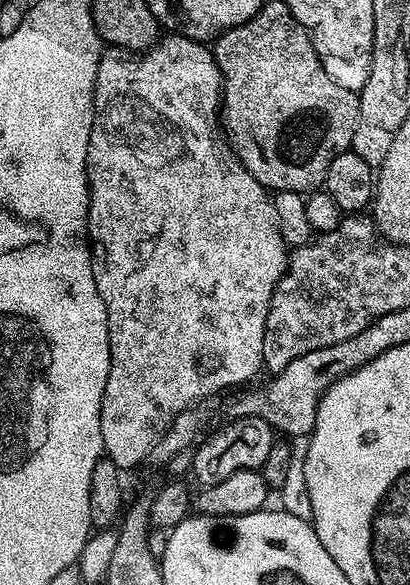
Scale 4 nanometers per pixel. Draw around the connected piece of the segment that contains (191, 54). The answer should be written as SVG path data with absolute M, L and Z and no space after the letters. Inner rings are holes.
M164 35L164 36L161 36L161 37L160 37L160 38L159 38L159 40L157 40L157 42L156 42L156 44L155 44L155 45L153 45L153 46L152 46L152 48L151 48L151 49L145 49L145 50L143 50L143 51L133 51L133 50L130 50L130 49L117 49L117 48L115 48L115 47L108 47L108 48L105 48L105 49L104 49L104 50L103 50L103 52L101 52L101 54L100 54L100 62L99 62L99 63L98 63L98 73L97 73L97 75L96 75L96 78L95 78L95 79L94 79L94 99L93 99L93 100L92 100L92 130L91 130L91 131L90 131L90 143L89 143L89 144L88 144L88 158L87 158L87 159L86 159L86 167L87 167L87 168L88 168L88 188L89 188L89 190L90 190L90 192L89 192L89 195L88 195L88 239L89 239L89 242L90 242L90 244L91 244L91 246L92 246L92 270L93 270L93 271L94 271L94 283L95 283L95 284L96 284L96 286L97 286L97 287L98 287L98 295L102 295L102 303L106 303L106 315L107 315L107 316L108 316L108 330L109 330L109 331L110 331L110 375L109 375L109 376L108 376L108 378L107 378L107 379L106 379L106 391L105 391L105 392L104 392L104 394L103 394L103 395L102 395L102 443L103 443L103 444L104 444L104 451L105 451L105 454L106 454L106 457L107 457L107 460L110 460L110 461L113 461L113 462L114 462L114 464L116 464L116 468L117 468L117 469L119 469L119 470L121 470L121 471L127 471L127 469L132 469L132 468L134 468L134 467L135 467L135 465L139 465L139 467L140 467L140 466L143 466L143 465L144 465L144 464L145 464L145 461L146 461L146 459L147 459L147 455L148 455L148 454L149 454L149 452L150 452L150 449L151 449L151 448L152 448L152 447L154 447L154 445L155 445L155 444L156 444L156 443L158 443L158 441L159 441L159 440L160 440L160 439L162 439L162 435L163 435L163 433L164 433L164 432L166 432L166 431L167 431L167 429L168 429L168 425L169 425L169 424L170 424L170 423L171 423L171 421L172 421L172 420L173 420L173 419L174 419L174 417L175 417L175 416L176 416L176 415L178 415L178 413L179 413L179 412L180 412L180 411L184 411L184 410L186 410L186 408L190 408L190 407L191 407L191 406L192 406L192 405L193 405L193 404L195 404L195 403L196 403L196 401L198 401L198 400L202 400L202 399L206 399L206 397L207 397L207 396L214 396L214 395L216 395L216 394L223 394L223 393L224 393L224 392L225 392L225 390L224 390L224 389L228 389L228 390L227 390L227 391L232 391L232 390L235 390L235 389L236 389L236 388L237 388L237 387L244 387L244 386L247 386L247 385L248 385L248 384L249 384L249 382L251 382L251 381L248 381L248 380L250 380L250 379L251 379L251 377L252 377L252 376L254 376L254 375L255 375L255 373L256 373L256 372L258 372L258 371L259 371L259 372L261 372L261 369L262 369L262 366L263 366L263 363L264 363L264 356L263 356L263 355L262 355L262 339L263 339L263 338L264 338L264 332L265 332L265 331L266 331L266 315L267 315L267 314L268 314L268 308L269 308L269 307L270 307L270 299L271 299L271 298L272 298L272 296L273 296L273 295L274 295L274 287L275 287L275 286L276 286L276 284L278 284L278 282L280 282L280 276L281 276L281 275L283 275L283 274L284 274L284 268L285 268L285 267L286 267L286 266L288 266L288 258L289 258L289 256L290 256L290 249L289 249L289 246L287 246L287 245L285 245L285 243L284 243L284 240L283 240L283 239L282 239L282 235L281 235L281 234L280 234L280 231L279 231L279 229L278 229L278 219L277 219L277 218L276 218L276 212L275 212L275 211L274 211L274 207L273 207L273 206L272 206L272 197L271 197L271 196L270 196L270 193L269 193L269 190L268 190L268 189L266 189L266 188L265 188L265 186L264 186L264 185L262 185L262 184L260 184L260 182L259 182L259 181L258 181L258 180L257 180L257 179L255 179L255 178L254 178L254 177L253 177L253 175L251 175L251 173L250 173L250 172L249 172L249 170L248 170L248 169L247 169L247 166L246 166L246 165L245 165L245 162L244 162L244 161L243 161L243 160L242 160L242 161L241 161L241 162L240 162L240 161L239 161L239 159L238 159L238 158L236 158L236 157L235 157L235 155L234 155L234 154L232 154L232 149L231 149L231 147L230 147L230 146L228 146L228 145L227 145L227 143L226 143L226 142L224 142L224 137L225 137L225 134L224 134L224 133L223 133L223 132L222 132L222 125L221 125L221 123L222 123L222 121L221 121L221 118L220 118L220 117L219 117L219 114L218 114L218 112L219 112L219 111L220 111L220 110L221 110L221 107L222 107L222 84L221 84L221 78L220 78L220 72L219 72L219 71L218 71L218 67L217 67L217 66L216 66L216 54L215 54L215 52L213 52L213 50L212 50L212 49L211 49L211 48L209 48L209 46L208 46L208 45L207 45L207 44L205 44L205 42L203 42L203 41L196 41L196 40L194 40L194 39L193 39L193 38L192 38L192 37L181 37L181 36L179 36L179 35Z

